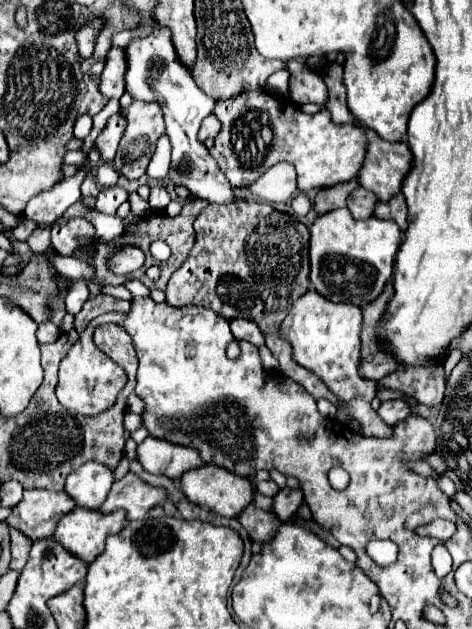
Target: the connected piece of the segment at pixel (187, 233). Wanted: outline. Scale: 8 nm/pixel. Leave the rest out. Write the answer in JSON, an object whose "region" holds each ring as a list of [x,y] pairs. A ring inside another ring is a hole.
{"region":[[[195,199],[195,201],[187,203],[187,205],[183,205],[181,213],[179,213],[175,219],[165,217],[163,213],[153,213],[151,217],[147,217],[145,221],[141,221],[141,225],[139,225],[139,237],[133,235],[133,233],[125,233],[121,241],[125,241],[125,245],[129,245],[129,243],[141,243],[141,249],[143,249],[147,261],[145,261],[145,265],[143,265],[141,269],[137,269],[137,271],[133,271],[133,273],[127,273],[127,275],[111,275],[111,273],[105,273],[105,275],[107,275],[107,277],[105,277],[105,285],[121,285],[121,283],[125,283],[125,281],[129,281],[129,279],[139,279],[139,281],[143,281],[149,289],[165,289],[165,285],[167,285],[169,277],[173,275],[173,271],[177,271],[177,269],[183,265],[183,261],[187,259],[191,247],[195,245],[195,229],[193,229],[193,221],[195,221],[195,217],[201,213],[201,209],[207,207],[207,205],[209,205],[209,203],[203,201],[203,199]],[[157,239],[167,241],[167,245],[169,245],[171,251],[173,251],[171,259],[165,261],[165,263],[155,261],[155,259],[151,257],[151,253],[149,253],[149,245],[151,245],[153,241],[157,241]],[[151,265],[159,265],[159,267],[161,267],[161,277],[159,277],[157,281],[151,281],[151,279],[145,275],[145,271],[147,271]]]}

